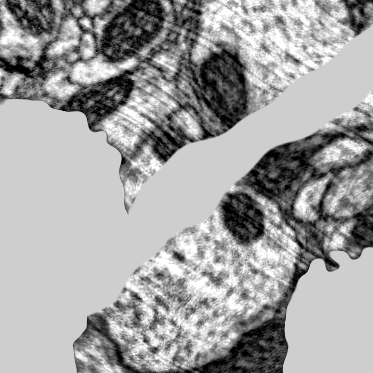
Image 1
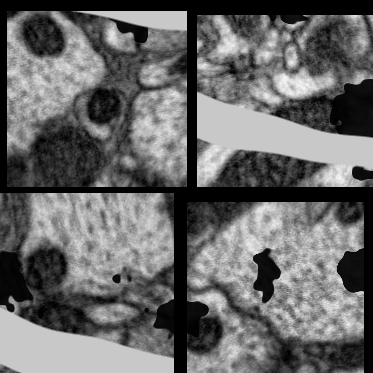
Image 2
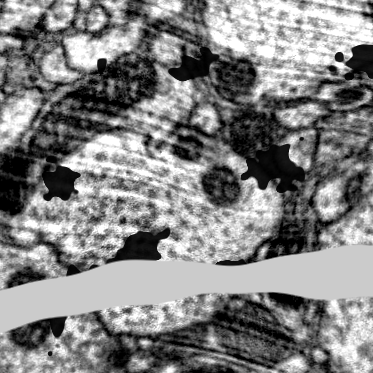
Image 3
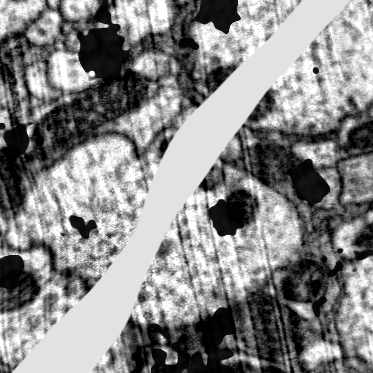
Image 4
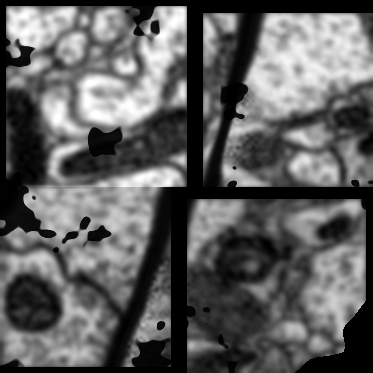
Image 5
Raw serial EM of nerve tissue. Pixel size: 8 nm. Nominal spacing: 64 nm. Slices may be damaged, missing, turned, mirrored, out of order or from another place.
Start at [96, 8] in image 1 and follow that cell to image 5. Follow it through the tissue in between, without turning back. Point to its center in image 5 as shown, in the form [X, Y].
[108, 24]

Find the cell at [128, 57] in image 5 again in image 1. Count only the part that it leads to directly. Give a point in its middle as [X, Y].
[88, 50]

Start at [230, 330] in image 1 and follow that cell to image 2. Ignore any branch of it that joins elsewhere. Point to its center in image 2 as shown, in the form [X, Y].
[336, 283]

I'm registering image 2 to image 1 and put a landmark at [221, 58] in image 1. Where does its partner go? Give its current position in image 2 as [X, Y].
[49, 255]

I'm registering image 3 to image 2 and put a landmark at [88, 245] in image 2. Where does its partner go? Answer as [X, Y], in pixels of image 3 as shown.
[280, 51]

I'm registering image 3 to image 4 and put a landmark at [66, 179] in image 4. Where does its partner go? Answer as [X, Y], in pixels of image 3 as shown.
[75, 165]

